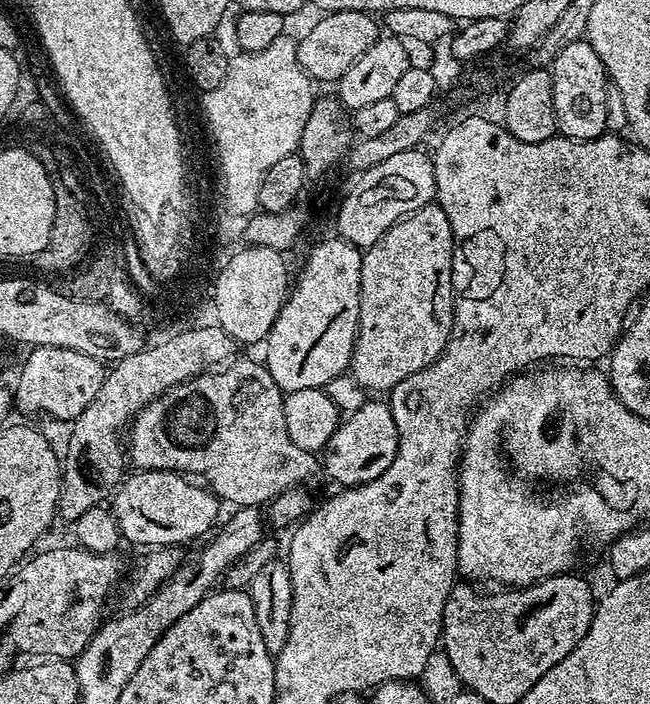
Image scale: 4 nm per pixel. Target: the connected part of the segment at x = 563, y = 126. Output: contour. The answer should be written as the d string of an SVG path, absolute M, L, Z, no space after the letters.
M584 38L570 42L551 60L550 71L557 133L561 136L567 136L569 140L593 140L605 135L608 132L606 126L606 90L610 86L610 81L608 73L604 70L602 58L598 58L594 46L590 46L587 39Z

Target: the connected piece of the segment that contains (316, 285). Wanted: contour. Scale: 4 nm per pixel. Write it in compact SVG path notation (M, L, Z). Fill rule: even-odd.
M343 238L324 240L312 248L304 260L300 277L295 277L280 308L274 326L268 332L263 363L270 370L280 391L323 388L335 376L345 375L352 363L352 347L360 313L362 252Z

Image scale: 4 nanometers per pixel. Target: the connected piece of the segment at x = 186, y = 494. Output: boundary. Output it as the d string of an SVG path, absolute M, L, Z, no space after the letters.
M151 470L133 471L116 489L110 500L110 511L118 522L121 537L127 543L129 540L132 544L152 544L148 546L185 546L184 544L198 539L199 536L207 537L213 531L212 523L215 522L220 507L222 507L221 501L213 496L207 487L190 482L189 477L179 472Z

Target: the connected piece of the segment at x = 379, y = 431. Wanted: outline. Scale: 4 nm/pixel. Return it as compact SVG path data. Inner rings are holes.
M370 398L360 408L353 408L336 425L330 442L322 450L322 468L328 471L336 486L356 488L374 482L378 474L386 474L390 462L398 454L398 426L387 403L380 398ZM324 456L324 460L323 460Z

